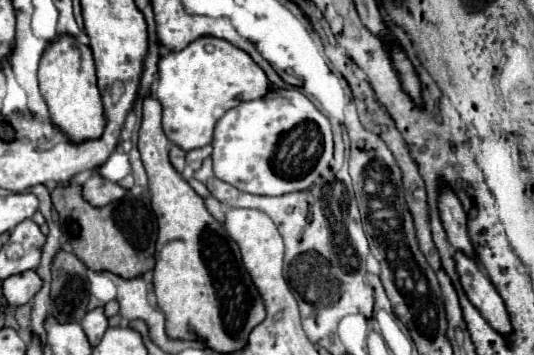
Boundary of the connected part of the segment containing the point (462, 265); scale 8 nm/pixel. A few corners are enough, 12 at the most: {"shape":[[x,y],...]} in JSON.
{"shape":[[458,251],[456,271],[470,303],[504,337],[512,323],[490,279]]}

